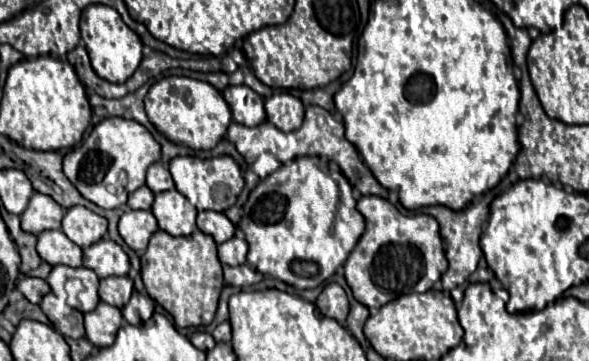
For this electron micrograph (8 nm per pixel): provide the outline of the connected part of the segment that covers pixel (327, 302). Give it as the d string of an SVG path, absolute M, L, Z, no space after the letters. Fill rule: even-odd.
M327 284L323 292L317 296L315 306L321 310L323 316L337 320L341 326L345 326L345 318L349 314L349 300L345 290L339 284Z

